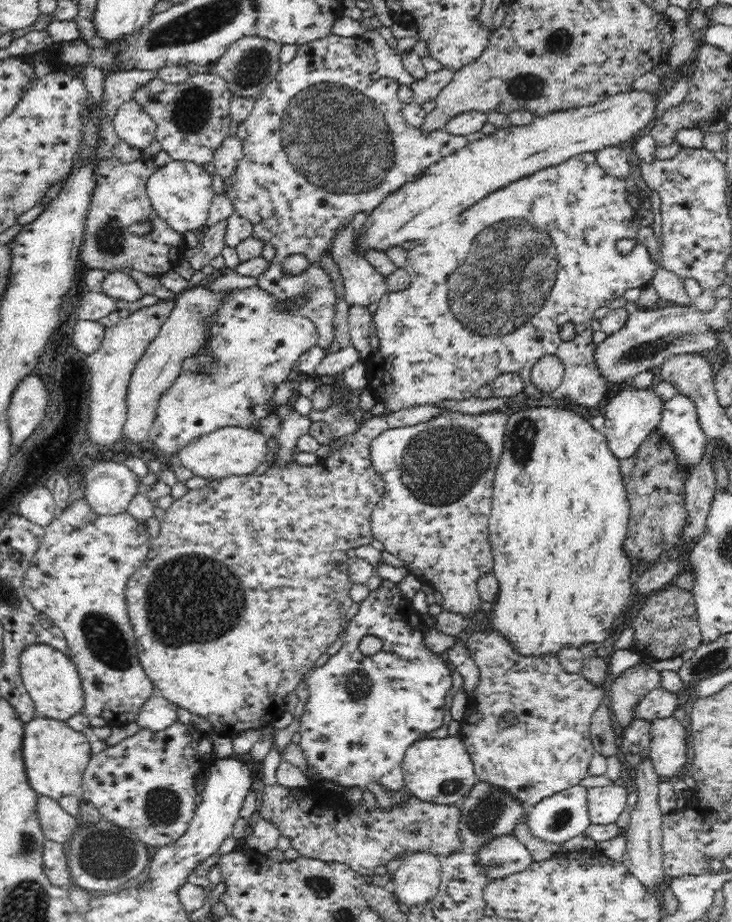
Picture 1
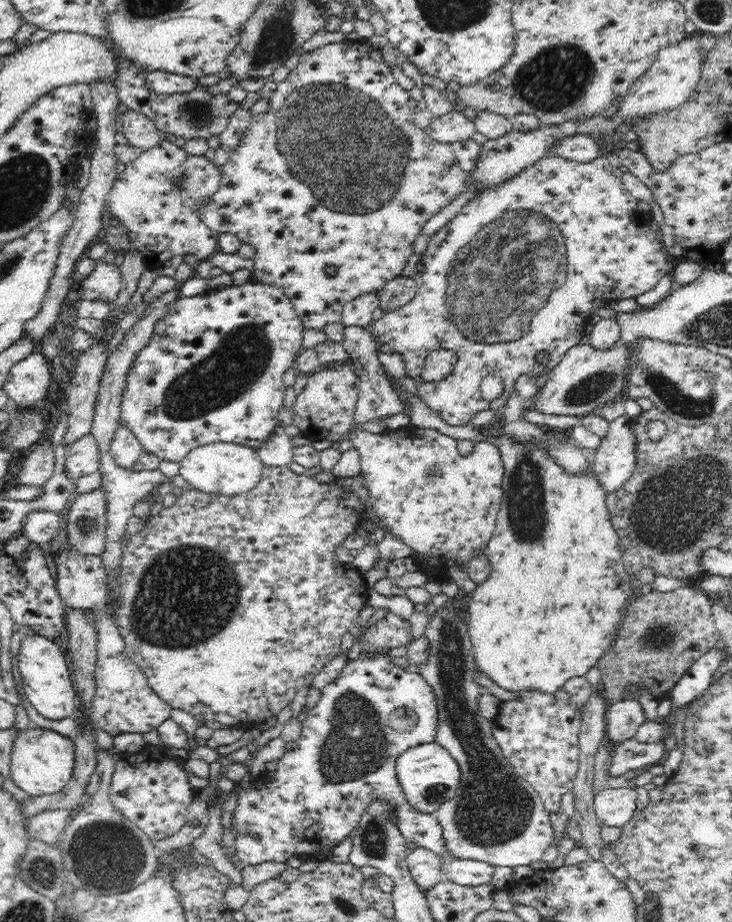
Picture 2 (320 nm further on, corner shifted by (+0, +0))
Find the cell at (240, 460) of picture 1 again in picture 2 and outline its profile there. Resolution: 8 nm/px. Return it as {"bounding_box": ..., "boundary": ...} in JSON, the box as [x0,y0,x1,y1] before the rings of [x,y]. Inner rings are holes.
{"bounding_box":[179,443,265,495],"boundary":[[[212,443],[192,450],[180,463],[179,474],[188,487],[214,495],[239,495],[260,482],[265,464],[259,454],[248,447],[232,443]]]}

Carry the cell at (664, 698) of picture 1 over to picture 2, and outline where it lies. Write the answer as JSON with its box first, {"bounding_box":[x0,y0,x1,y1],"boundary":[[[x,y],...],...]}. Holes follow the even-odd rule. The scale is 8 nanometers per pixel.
{"bounding_box":[606,700,645,743],"boundary":[[[637,700],[616,701],[606,713],[606,734],[615,743],[634,739],[636,730],[645,723],[644,709]]]}

